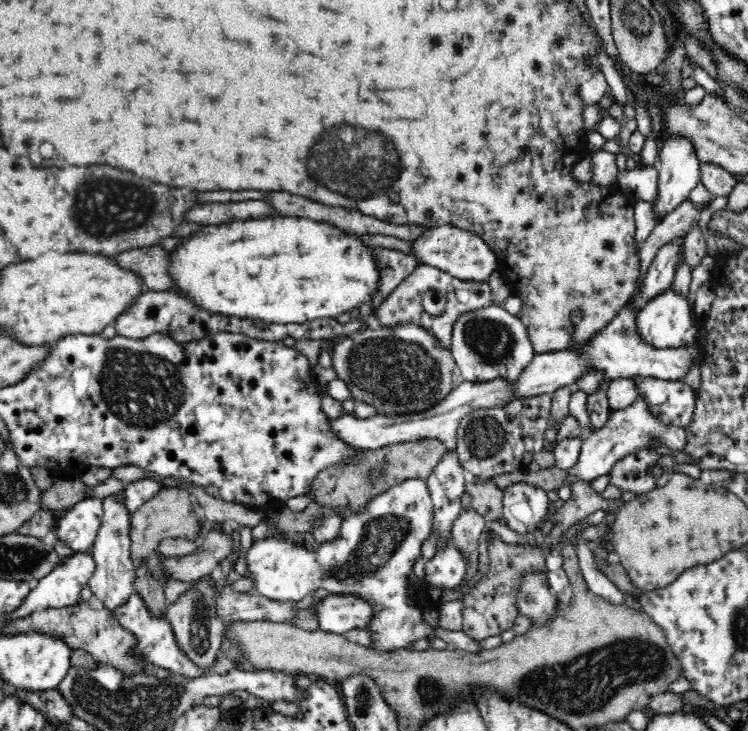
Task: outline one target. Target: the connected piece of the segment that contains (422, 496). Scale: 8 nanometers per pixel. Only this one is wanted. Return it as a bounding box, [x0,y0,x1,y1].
[244,480,484,654]

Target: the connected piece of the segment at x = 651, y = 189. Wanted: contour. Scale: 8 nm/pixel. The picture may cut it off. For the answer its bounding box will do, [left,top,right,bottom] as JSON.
[616,166,658,202]

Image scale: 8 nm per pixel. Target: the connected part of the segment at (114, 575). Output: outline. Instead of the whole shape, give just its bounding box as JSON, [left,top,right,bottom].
[90,488,136,612]

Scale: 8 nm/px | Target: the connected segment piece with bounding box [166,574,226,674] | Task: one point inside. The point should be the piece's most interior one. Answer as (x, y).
(198, 626)

